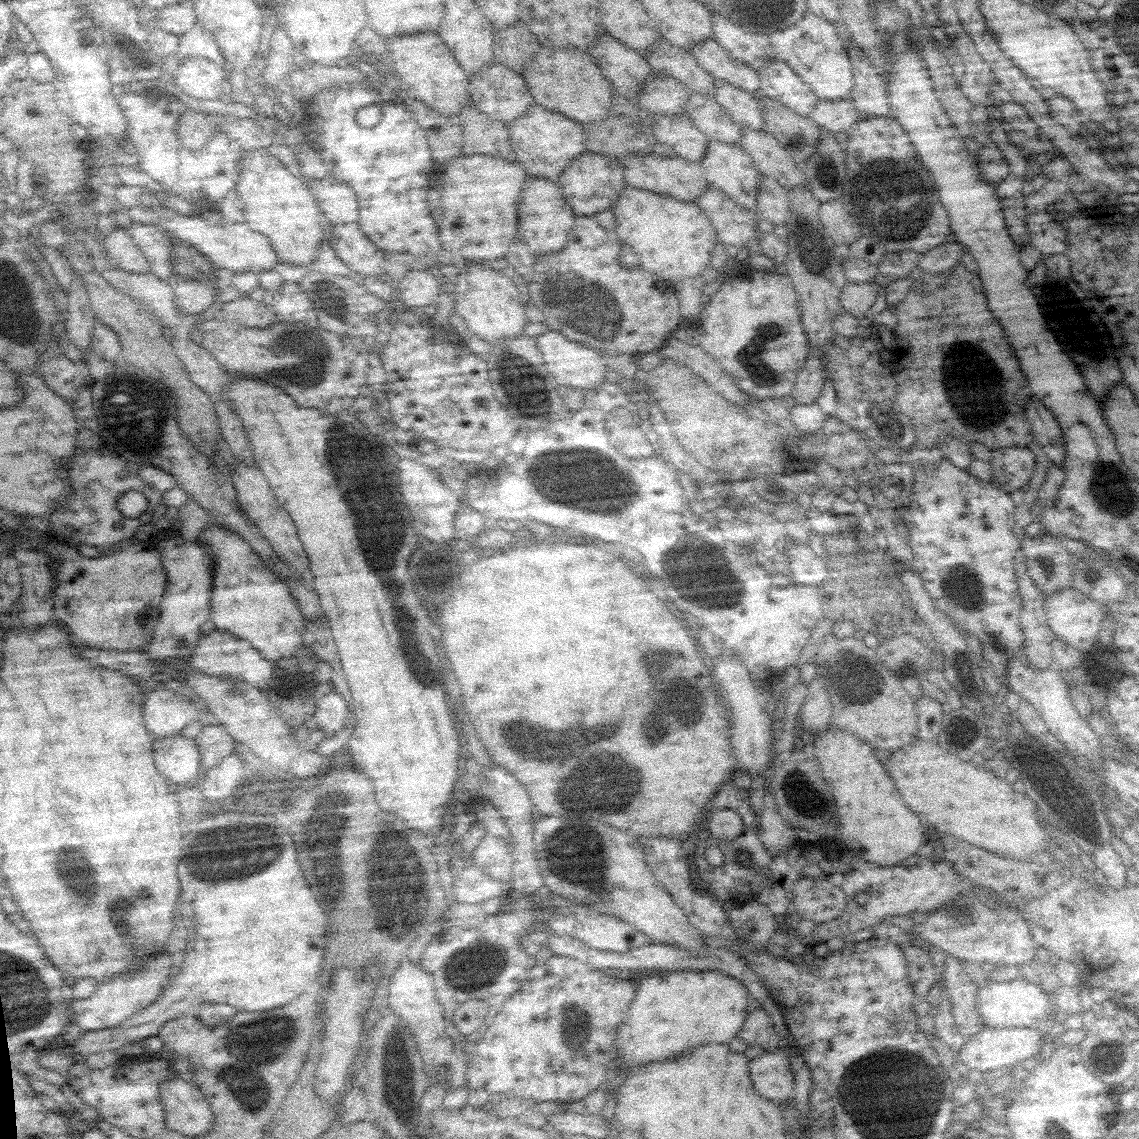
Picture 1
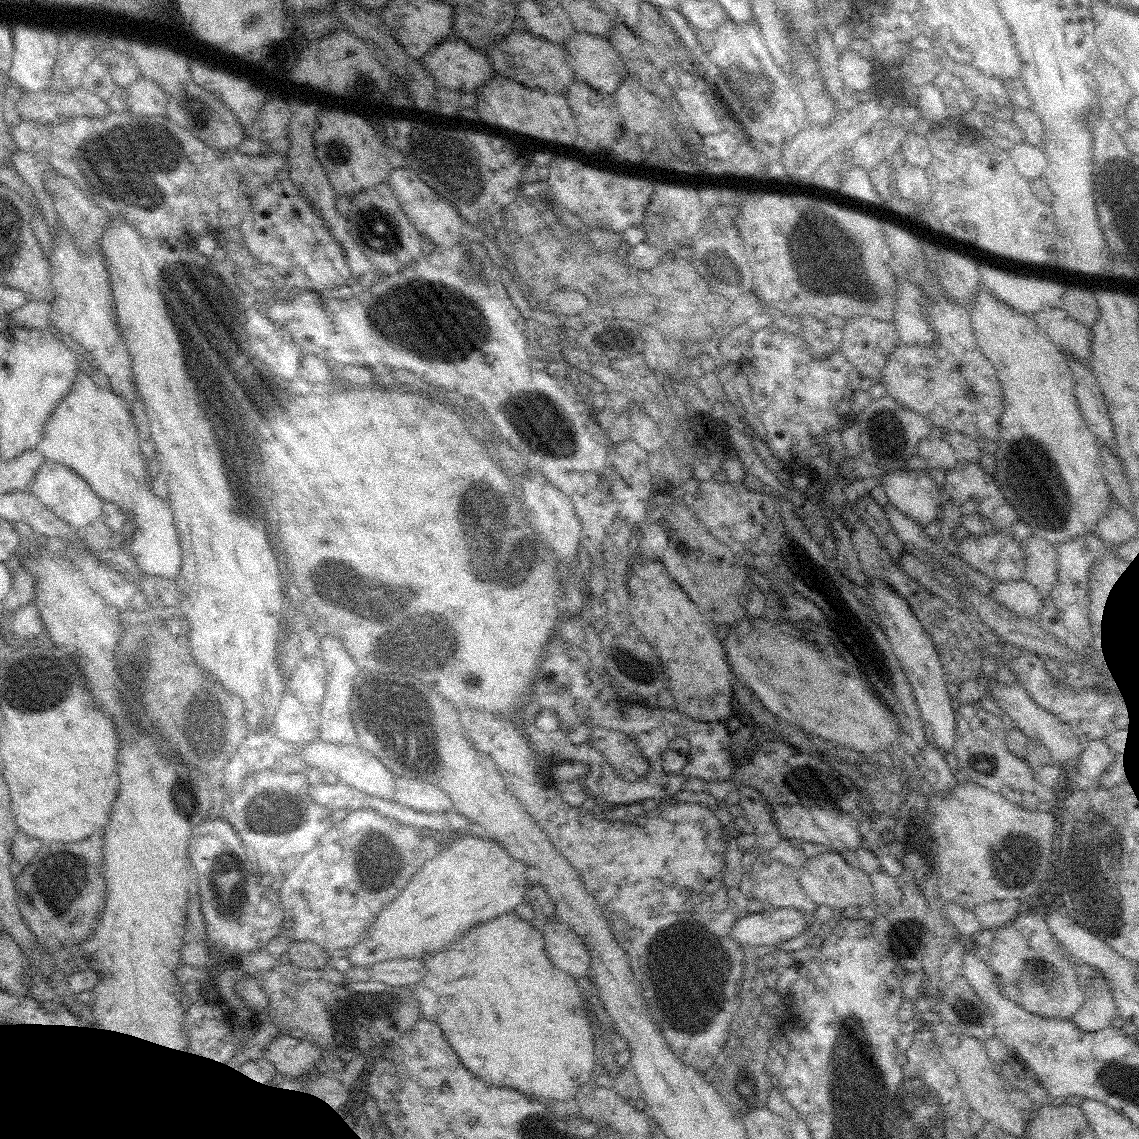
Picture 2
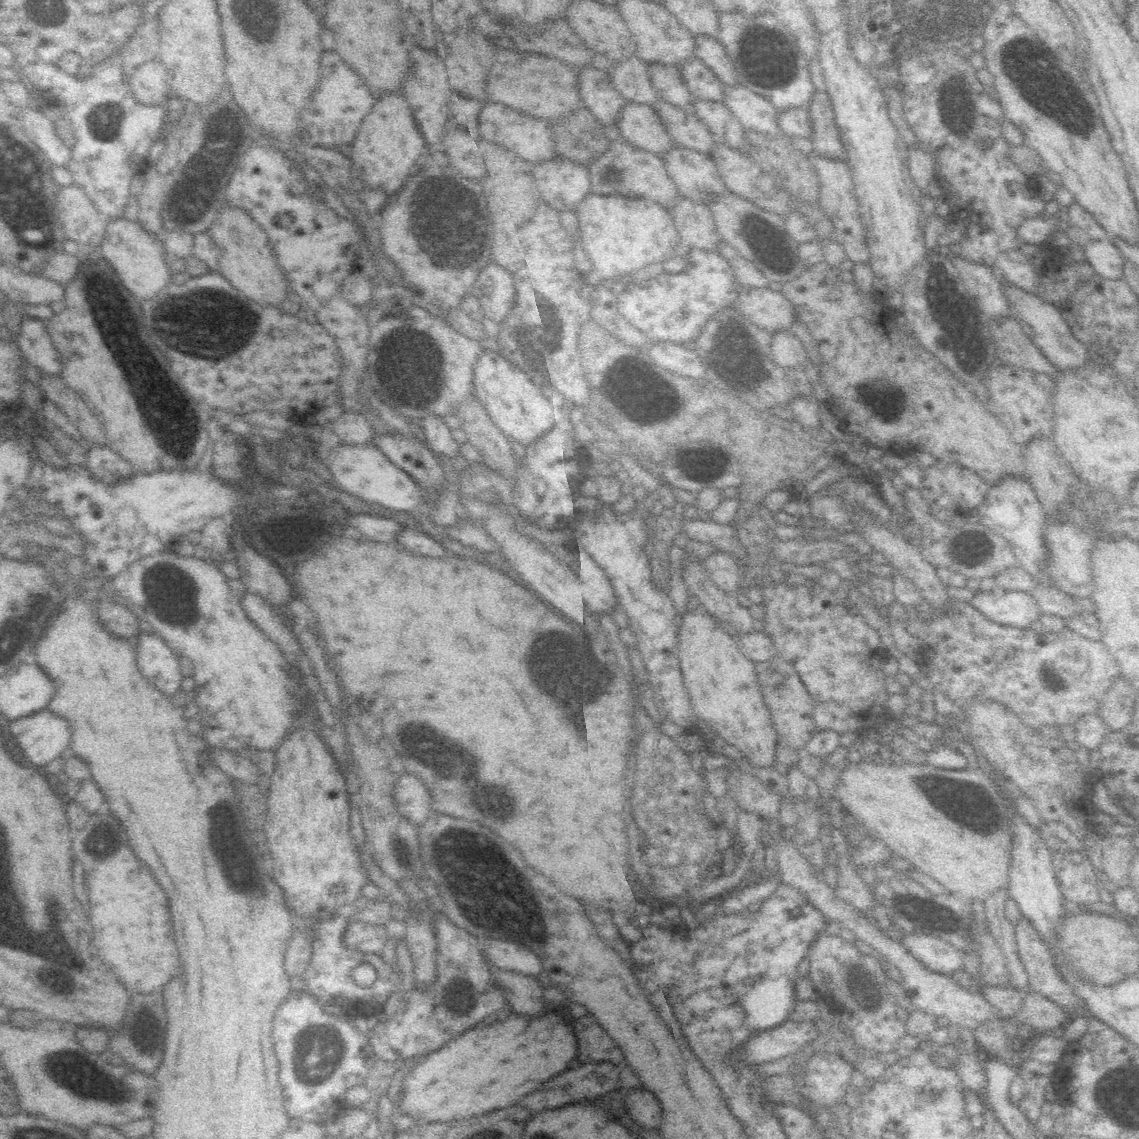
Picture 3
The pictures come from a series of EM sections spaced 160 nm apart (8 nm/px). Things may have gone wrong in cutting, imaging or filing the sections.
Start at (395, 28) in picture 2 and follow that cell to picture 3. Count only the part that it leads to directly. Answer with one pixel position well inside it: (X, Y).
(530, 138)

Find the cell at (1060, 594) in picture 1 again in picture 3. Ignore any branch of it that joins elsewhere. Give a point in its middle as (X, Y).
(1008, 607)

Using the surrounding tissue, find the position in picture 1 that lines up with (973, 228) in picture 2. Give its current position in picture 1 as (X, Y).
(1130, 319)

